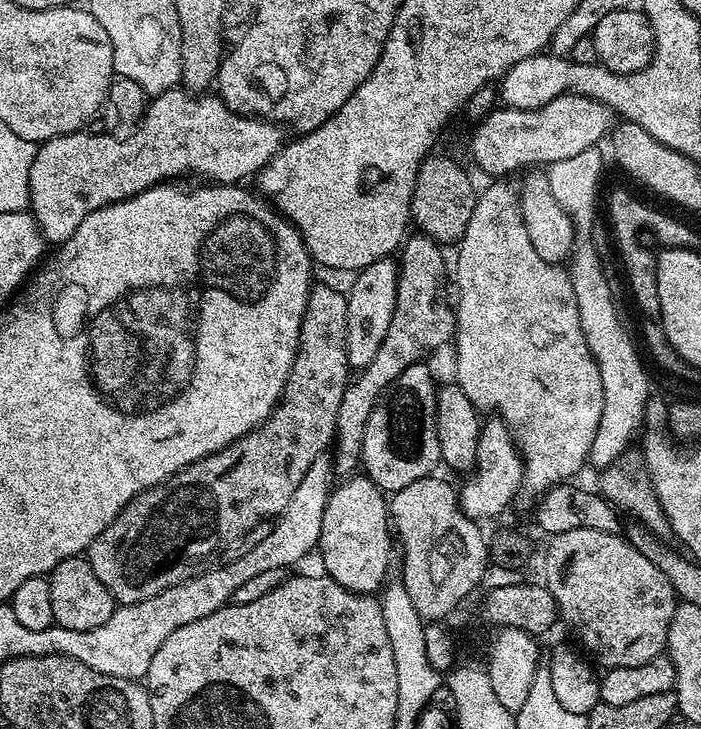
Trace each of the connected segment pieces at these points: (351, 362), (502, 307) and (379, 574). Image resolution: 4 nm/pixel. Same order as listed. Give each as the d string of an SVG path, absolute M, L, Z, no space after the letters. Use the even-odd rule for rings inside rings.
M392 258L370 262L370 266L351 277L352 289L346 292L346 354L349 369L368 368L370 362L374 362L374 354L378 354L382 341L386 339L386 330L390 330L390 318L394 318L399 277L400 265Z
M492 182L488 189L481 191L476 197L476 205L474 206L474 214L470 214L470 222L466 225L466 234L462 234L462 238L458 242L456 252L456 284L460 289L456 292L456 304L454 300L454 311L456 313L456 335L454 337L454 345L456 344L456 376L454 383L462 390L462 394L466 394L466 398L470 398L470 402L474 402L474 406L481 413L495 414L499 419L503 420L510 431L512 438L516 442L516 447L519 448L521 456L524 458L524 483L523 491L536 492L535 494L543 494L551 490L556 484L562 484L573 479L572 475L579 470L583 464L589 463L588 455L594 446L594 434L598 434L598 422L602 418L602 406L604 405L604 394L602 392L602 374L598 370L598 362L594 358L594 354L586 340L586 334L582 330L582 322L578 314L578 298L574 298L574 286L572 285L572 277L561 265L551 264L542 258L538 258L538 250L534 250L534 242L530 242L530 234L526 234L526 226L522 222L522 210L520 209L520 194L515 183L504 184L508 182Z
M353 474L341 479L328 495L326 510L322 514L322 534L318 545L323 571L334 582L346 586L351 592L376 594L385 587L384 575L388 572L388 563L394 552L394 532L390 527L388 500L385 493L366 474Z

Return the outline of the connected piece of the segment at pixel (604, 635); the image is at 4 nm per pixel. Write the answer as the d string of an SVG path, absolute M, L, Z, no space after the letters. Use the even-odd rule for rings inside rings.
M575 528L555 533L544 552L543 583L556 603L559 619L580 635L605 669L642 666L668 646L668 631L678 597L670 578L623 535Z

